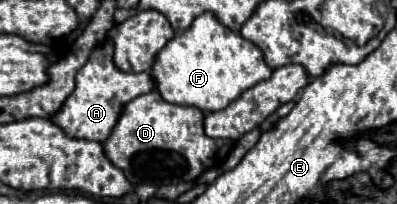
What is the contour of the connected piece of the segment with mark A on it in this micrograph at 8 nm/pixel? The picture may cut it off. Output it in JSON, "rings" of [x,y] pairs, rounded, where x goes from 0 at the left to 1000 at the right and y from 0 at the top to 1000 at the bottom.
{"rings":[[[270,191],[264,211],[244,221],[224,279],[224,299],[199,338],[189,377],[189,446],[174,466],[164,515],[149,554],[128,574],[134,603],[154,613],[154,632],[174,672],[224,681],[224,691],[270,691],[280,642],[290,632],[310,525],[350,466],[380,456],[390,407],[370,387],[370,358],[315,358],[290,328],[285,309],[285,201]]]}

